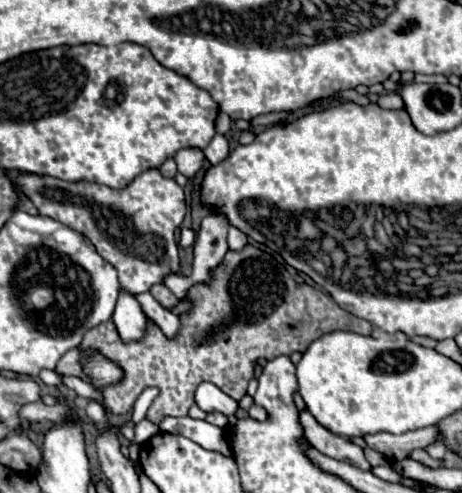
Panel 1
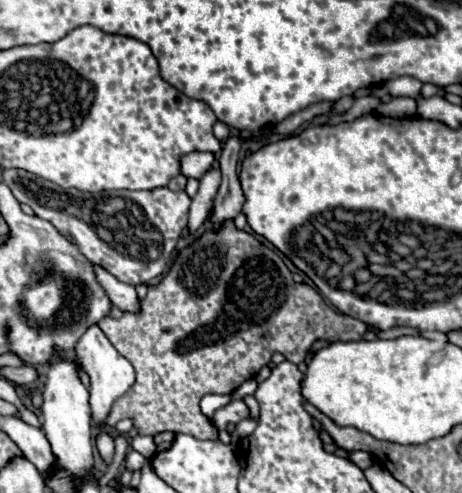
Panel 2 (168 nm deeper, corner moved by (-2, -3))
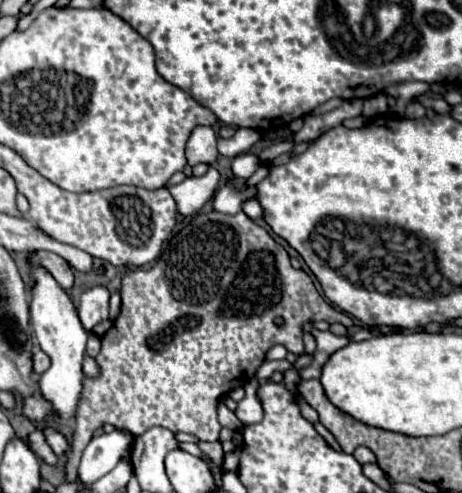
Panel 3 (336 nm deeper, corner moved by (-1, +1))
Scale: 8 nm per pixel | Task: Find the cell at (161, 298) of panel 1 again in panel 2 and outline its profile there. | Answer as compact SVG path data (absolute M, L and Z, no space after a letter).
M226 220L220 230L206 230L198 240L182 248L170 272L158 284L148 286L148 294L140 302L140 312L122 312L120 318L104 318L100 320L100 328L136 370L136 382L112 404L104 426L114 426L130 418L140 436L154 436L168 430L190 434L198 440L218 440L216 428L206 428L210 422L200 410L202 396L232 394L244 380L254 378L270 362L274 352L300 364L316 340L362 340L366 332L364 322L330 308L316 288L296 284L280 254L266 250L252 234L238 230L234 220Z

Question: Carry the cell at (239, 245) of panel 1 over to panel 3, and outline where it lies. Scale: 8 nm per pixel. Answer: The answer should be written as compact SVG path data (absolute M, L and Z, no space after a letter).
M251 199L243 204L242 210L251 219L262 218L263 209L256 199Z

